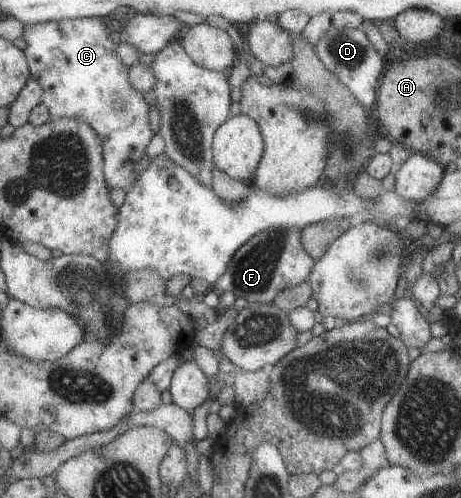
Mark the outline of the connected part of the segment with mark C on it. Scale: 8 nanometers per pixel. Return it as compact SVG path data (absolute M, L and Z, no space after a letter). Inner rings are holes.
M88 17L88 18L65 18L57 21L46 21L43 23L34 23L34 24L23 24L22 36L25 40L25 47L23 47L23 55L25 56L25 61L29 67L30 78L37 80L39 82L41 93L40 93L40 102L45 105L48 109L49 115L51 118L74 118L75 121L82 121L86 123L98 136L101 142L102 147L102 162L103 162L103 175L105 183L108 185L109 189L122 189L124 193L135 183L139 172L135 171L135 163L141 159L145 147L149 143L151 137L153 137L153 131L149 128L149 105L145 103L143 94L145 92L136 90L134 87L131 87L131 84L128 80L128 67L126 67L117 55L115 54L115 49L117 45L113 44L111 38L109 38L109 32L115 23L103 23L101 22L100 17Z

